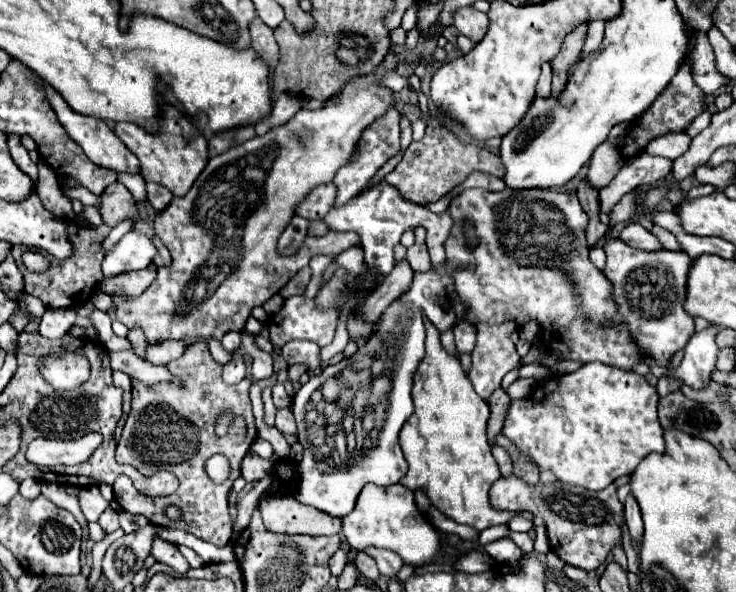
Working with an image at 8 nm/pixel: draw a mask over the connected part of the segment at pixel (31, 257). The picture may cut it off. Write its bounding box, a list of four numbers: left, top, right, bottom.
[23,250,47,270]

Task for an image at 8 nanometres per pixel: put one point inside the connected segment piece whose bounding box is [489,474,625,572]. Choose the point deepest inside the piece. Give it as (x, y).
(583, 526)

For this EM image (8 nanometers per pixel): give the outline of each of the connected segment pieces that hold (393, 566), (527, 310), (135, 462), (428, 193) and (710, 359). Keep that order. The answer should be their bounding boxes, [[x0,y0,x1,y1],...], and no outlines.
[[365,546,403,576],[445,190,643,400],[113,342,257,544],[385,116,501,204],[667,326,719,390]]

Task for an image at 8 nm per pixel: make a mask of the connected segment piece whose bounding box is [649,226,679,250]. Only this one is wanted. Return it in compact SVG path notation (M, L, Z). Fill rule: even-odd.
M657 226L649 228L649 232L659 240L659 244L661 244L665 250L679 250L679 248L677 248L677 240L673 240L673 234L671 234L671 232L665 232L663 228L657 228Z

